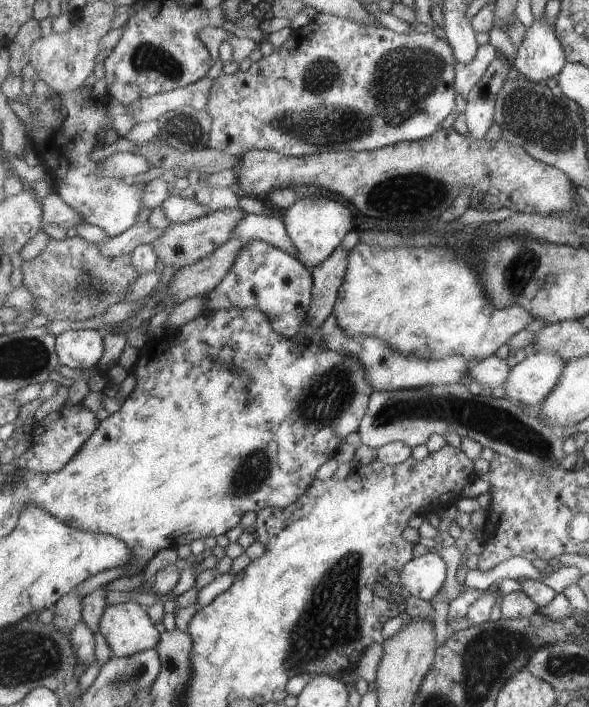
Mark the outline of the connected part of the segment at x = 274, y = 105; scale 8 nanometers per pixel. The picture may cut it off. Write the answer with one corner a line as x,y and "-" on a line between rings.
317,13
304,27
291,32
289,39
273,54
262,57
251,64
246,71
237,71
233,75
222,73
215,79
215,84
209,94
207,112
213,118
213,128
209,137
209,148
219,150
225,154
239,157
251,150
270,150
279,152
283,156
302,157
324,153
349,151
372,151
385,148
398,142
419,142
425,140
442,129
441,122
455,112
455,53
447,39
437,38
431,33
399,34
398,31
388,29
377,24
363,24
353,22
340,16

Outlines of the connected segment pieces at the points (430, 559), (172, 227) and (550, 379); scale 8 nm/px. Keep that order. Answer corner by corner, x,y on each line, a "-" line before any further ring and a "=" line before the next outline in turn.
439,552
415,557
398,573
401,586
417,598
432,601
449,578
449,566
=
239,207
237,210
220,210
204,217
193,219
187,223
170,223
165,229
165,234
153,242
155,252
164,267
185,268
199,260
203,260
209,254
213,254
219,246
229,241
233,236
233,230
237,228
245,211
=
528,354
511,368
504,387
506,398
523,405
541,405
559,384
565,366
566,362
559,354

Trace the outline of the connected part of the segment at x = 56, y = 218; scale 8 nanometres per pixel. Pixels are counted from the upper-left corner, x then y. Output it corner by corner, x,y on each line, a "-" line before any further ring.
48,195
42,199
43,203
43,226
51,223
61,226
61,228
77,228
81,224
86,224
85,218
79,214
75,207
63,202
61,195

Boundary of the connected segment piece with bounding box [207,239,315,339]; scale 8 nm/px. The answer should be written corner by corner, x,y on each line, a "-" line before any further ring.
257,239
245,246
235,267
218,287
215,286
215,290
207,294
207,306
211,312
250,308
262,310
274,323
275,332
291,339
307,325
307,310
311,310
311,302
314,301
314,288
314,271
299,262
293,254

